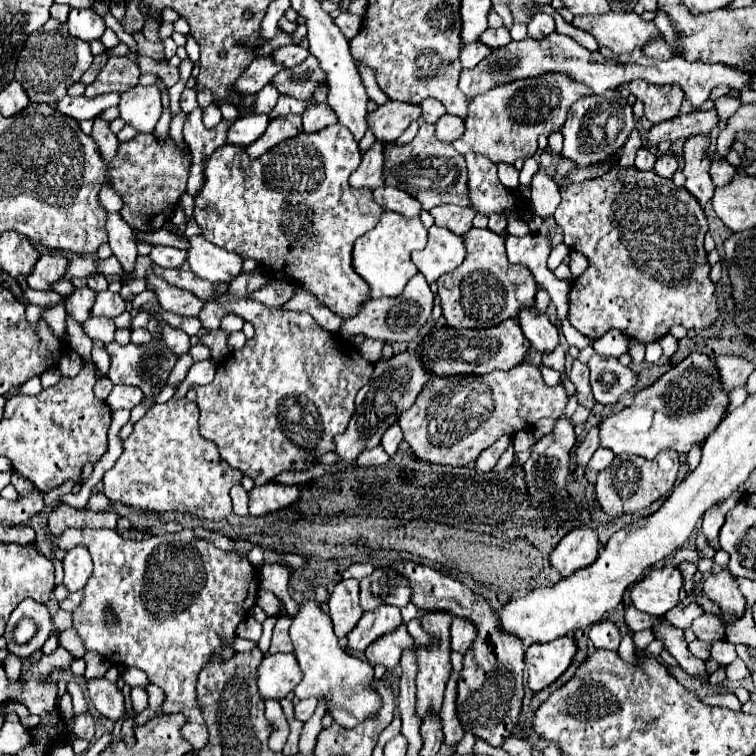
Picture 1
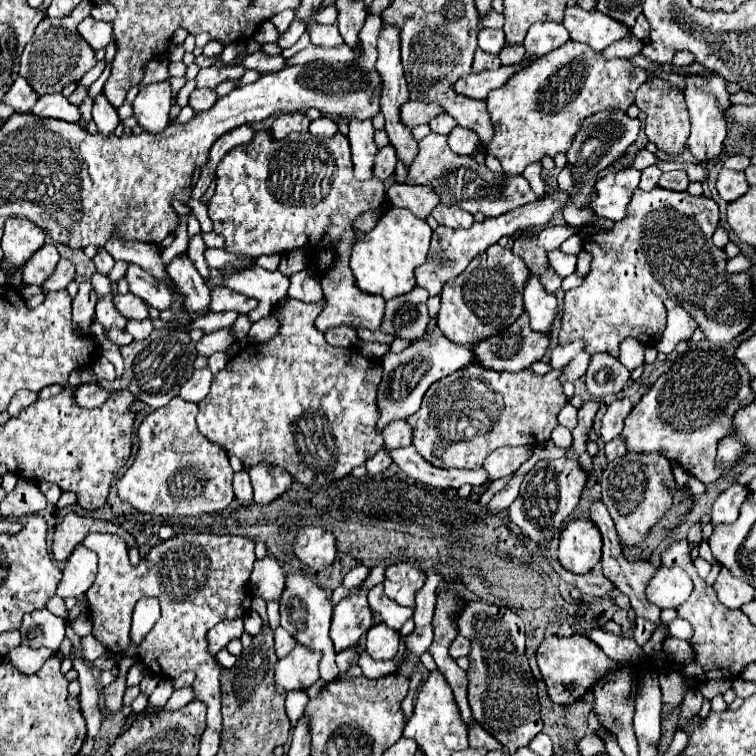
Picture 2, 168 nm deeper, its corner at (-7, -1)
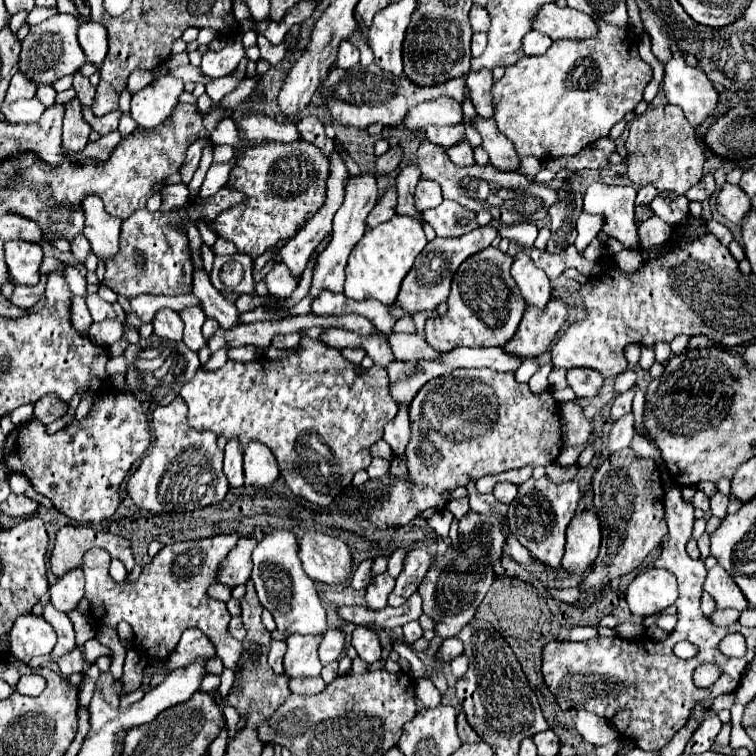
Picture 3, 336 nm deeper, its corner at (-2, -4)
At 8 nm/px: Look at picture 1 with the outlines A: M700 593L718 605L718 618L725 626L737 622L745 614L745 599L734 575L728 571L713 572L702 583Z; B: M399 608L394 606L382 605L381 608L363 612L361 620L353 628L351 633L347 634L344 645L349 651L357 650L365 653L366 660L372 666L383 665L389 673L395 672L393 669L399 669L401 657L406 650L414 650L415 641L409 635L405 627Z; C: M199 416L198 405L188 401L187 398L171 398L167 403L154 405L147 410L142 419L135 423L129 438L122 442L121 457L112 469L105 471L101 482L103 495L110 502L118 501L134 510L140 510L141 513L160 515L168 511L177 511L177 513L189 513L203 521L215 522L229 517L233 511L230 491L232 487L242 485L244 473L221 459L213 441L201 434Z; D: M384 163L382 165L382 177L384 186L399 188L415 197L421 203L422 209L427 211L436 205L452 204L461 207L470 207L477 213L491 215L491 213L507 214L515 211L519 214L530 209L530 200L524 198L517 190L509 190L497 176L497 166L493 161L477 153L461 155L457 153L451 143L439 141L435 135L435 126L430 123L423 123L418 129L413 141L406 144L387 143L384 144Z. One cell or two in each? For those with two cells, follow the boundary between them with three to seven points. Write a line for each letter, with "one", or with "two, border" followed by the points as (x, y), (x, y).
A: one
B: two, border (404, 624), (383, 636), (379, 636), (363, 651)
C: one
D: two, border (464, 156), (467, 172), (465, 178), (465, 197), (469, 201), (470, 206)

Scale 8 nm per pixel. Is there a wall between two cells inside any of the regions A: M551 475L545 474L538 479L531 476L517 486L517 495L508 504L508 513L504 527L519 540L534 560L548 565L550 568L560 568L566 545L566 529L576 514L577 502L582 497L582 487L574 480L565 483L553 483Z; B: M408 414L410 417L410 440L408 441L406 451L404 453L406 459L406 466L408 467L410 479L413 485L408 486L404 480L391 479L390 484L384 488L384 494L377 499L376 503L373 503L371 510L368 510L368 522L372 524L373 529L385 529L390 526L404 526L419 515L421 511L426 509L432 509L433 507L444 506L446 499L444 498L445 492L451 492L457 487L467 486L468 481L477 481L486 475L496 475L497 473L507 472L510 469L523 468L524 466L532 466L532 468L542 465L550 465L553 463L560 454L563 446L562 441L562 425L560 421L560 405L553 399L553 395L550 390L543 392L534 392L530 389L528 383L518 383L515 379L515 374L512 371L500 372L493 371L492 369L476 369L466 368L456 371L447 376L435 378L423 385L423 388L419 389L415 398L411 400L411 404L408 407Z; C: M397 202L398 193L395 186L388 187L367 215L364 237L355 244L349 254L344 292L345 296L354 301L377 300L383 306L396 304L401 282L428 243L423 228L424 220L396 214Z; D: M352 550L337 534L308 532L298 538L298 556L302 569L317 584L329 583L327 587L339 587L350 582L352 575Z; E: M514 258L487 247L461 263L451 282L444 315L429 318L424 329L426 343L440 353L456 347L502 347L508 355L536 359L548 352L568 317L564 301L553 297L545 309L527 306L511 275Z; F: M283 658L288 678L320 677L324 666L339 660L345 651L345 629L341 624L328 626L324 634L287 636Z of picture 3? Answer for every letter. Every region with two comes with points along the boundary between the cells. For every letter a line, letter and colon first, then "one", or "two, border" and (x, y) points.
A: one
B: one
C: two, border (395, 214), (374, 227), (366, 228)
D: one
E: two, border (527, 306), (510, 339), (501, 346)
F: two, border (323, 634), (317, 647), (318, 659), (323, 666)

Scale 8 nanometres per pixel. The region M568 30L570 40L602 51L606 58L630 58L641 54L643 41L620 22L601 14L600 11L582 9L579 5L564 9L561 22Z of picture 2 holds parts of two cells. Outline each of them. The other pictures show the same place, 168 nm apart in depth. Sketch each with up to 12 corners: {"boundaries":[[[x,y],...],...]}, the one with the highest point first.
{"boundaries":[[[564,9],[570,40],[598,52],[631,30],[600,11]],[[634,34],[602,51],[606,58],[630,58],[641,54],[644,43]]]}

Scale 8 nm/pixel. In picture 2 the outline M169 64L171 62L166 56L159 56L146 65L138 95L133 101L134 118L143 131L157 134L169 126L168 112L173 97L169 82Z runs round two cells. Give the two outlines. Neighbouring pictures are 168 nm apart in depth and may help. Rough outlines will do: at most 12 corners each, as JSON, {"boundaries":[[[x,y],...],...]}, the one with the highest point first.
{"boundaries":[[[166,56],[149,61],[139,88],[169,80],[171,77]],[[169,80],[139,88],[133,115],[143,131],[169,126]]]}

